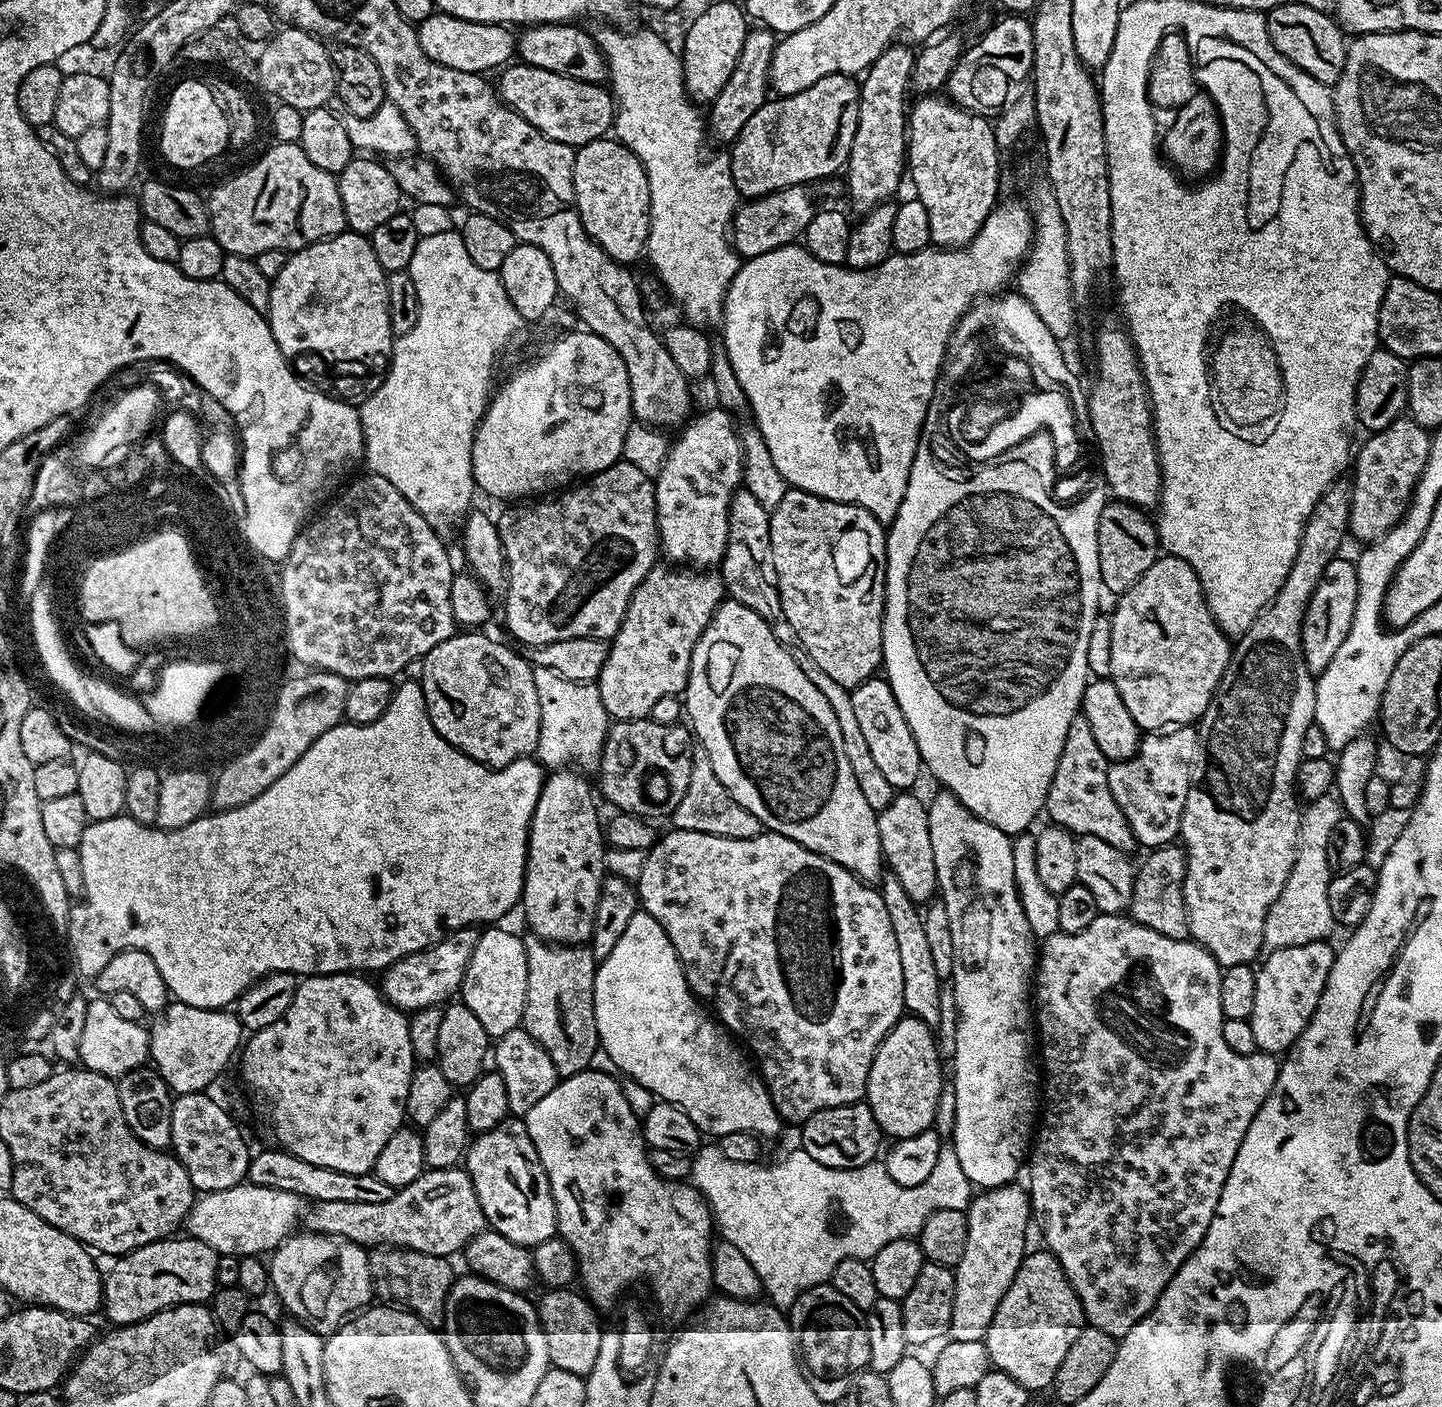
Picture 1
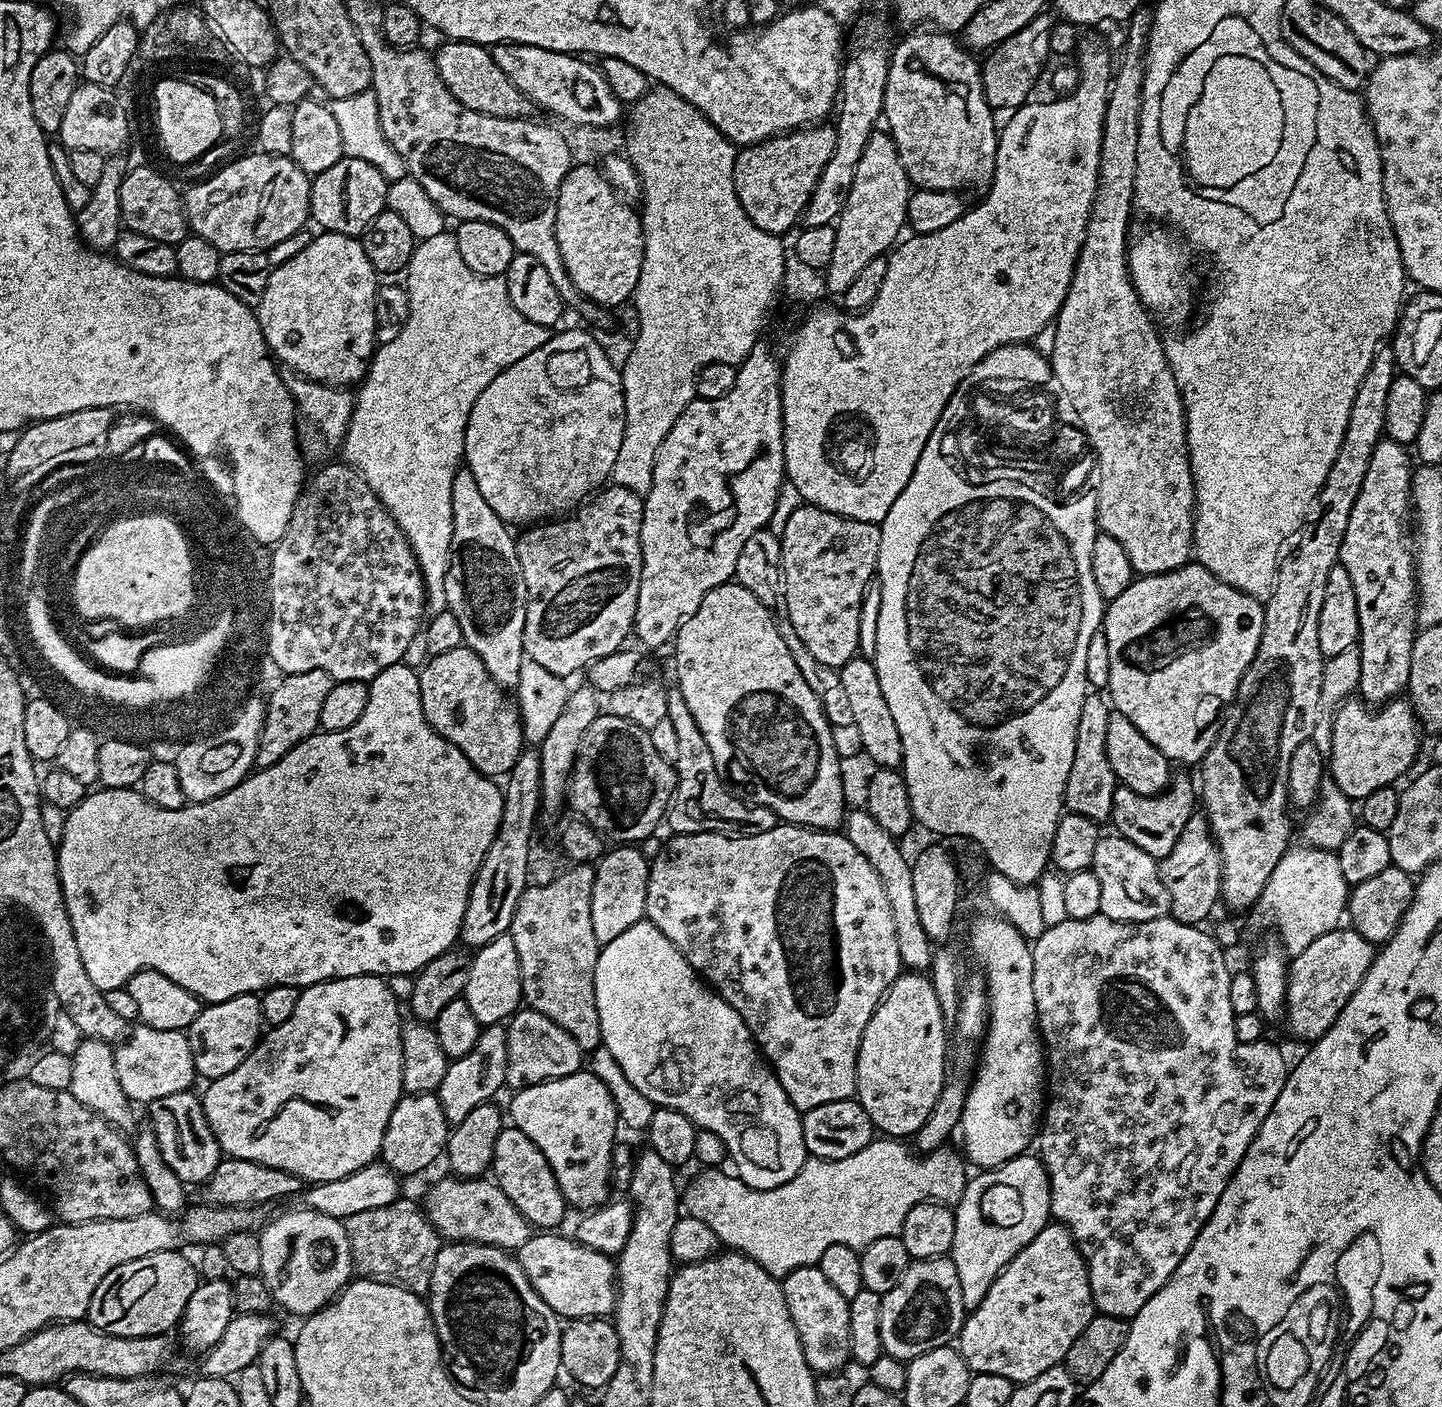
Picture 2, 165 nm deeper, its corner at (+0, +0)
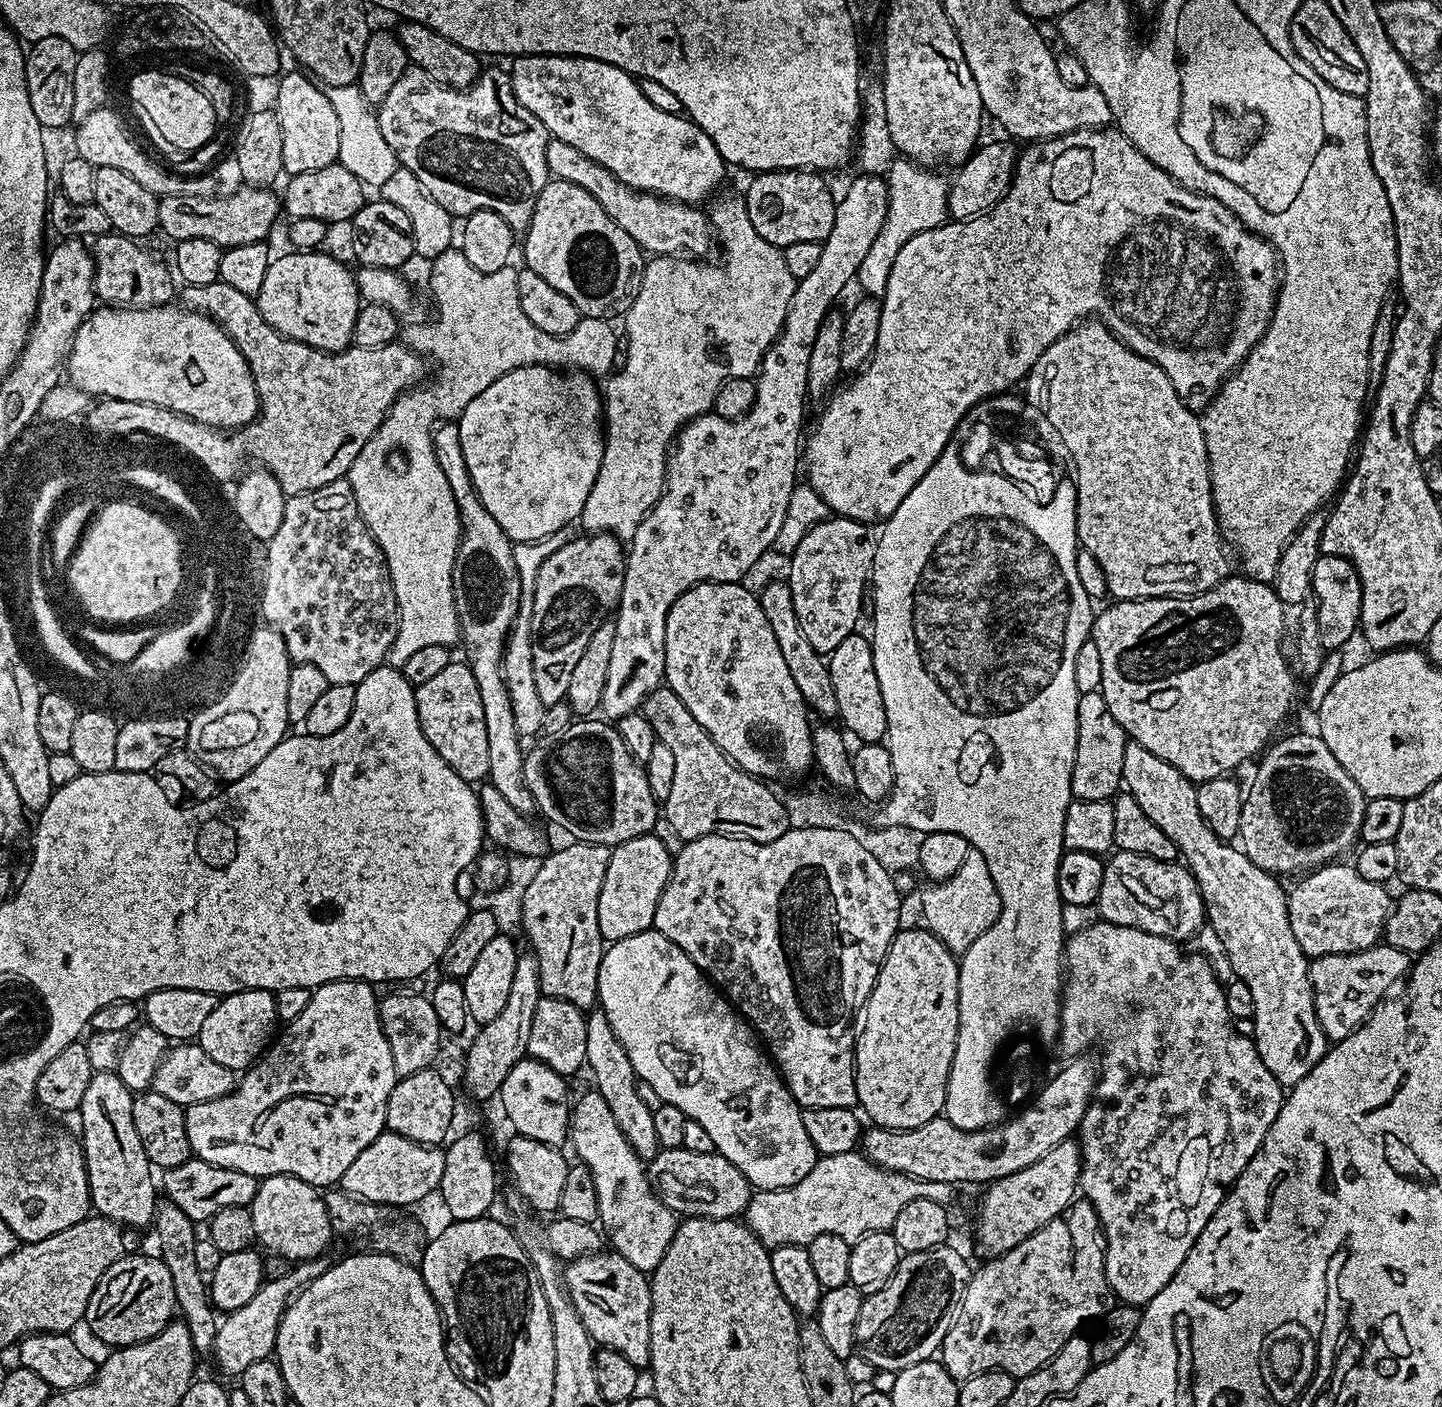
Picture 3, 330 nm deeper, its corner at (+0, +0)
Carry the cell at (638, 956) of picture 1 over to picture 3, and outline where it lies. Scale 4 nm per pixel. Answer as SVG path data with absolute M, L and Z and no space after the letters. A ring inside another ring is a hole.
M655 930L639 932L630 938L611 941L605 947L604 957L598 970L598 1004L606 1014L606 1018L609 1019L610 1026L613 1027L618 1041L625 1047L626 1055L630 1058L630 1063L642 1083L658 1093L661 1104L676 1106L682 1110L682 1114L687 1116L687 1119L706 1126L706 1131L709 1132L716 1151L730 1162L734 1162L734 1166L738 1166L738 1170L742 1170L742 1174L746 1174L753 1189L789 1188L802 1182L802 1178L806 1178L806 1174L810 1174L810 1170L817 1162L818 1153L816 1147L810 1142L810 1134L806 1134L806 1126L802 1126L800 1105L797 1104L796 1099L790 1094L790 1090L784 1085L779 1071L774 1067L773 1061L762 1047L761 1041L754 1035L748 1021L728 1003L716 985L701 972L700 968L694 966L692 959L678 946L674 946L674 942L670 942L661 932Z

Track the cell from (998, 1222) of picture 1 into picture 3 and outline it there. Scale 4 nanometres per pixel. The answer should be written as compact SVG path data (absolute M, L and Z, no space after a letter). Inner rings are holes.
M1075 1139L1066 1142L1058 1142L1046 1158L1038 1158L1034 1166L1026 1166L1026 1170L1018 1170L1018 1174L1010 1174L1001 1180L993 1180L991 1184L983 1189L984 1197L980 1200L980 1213L976 1216L976 1240L992 1256L1000 1256L1004 1252L1014 1250L1018 1242L1026 1242L1030 1234L1042 1230L1046 1222L1058 1218L1062 1210L1078 1196L1078 1185L1080 1183L1080 1145Z

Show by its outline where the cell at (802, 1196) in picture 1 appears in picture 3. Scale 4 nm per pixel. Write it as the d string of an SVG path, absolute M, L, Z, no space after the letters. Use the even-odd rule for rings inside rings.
M853 1150L846 1154L820 1156L810 1174L806 1174L806 1178L802 1178L802 1182L794 1186L757 1191L742 1216L748 1228L769 1250L787 1244L806 1246L811 1240L818 1238L818 1234L838 1234L844 1240L855 1242L858 1237L871 1232L887 1232L892 1229L894 1218L898 1218L898 1213L909 1202L914 1202L914 1198L930 1198L930 1202L948 1206L951 1205L952 1192L954 1188L951 1184L926 1182L913 1176L879 1168L877 1164L868 1160L863 1151Z

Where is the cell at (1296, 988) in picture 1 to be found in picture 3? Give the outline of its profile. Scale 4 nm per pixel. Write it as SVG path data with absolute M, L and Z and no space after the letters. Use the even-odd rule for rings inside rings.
M1387 942L1378 943L1361 952L1315 957L1308 969L1308 977L1312 983L1318 1022L1329 1041L1345 1040L1358 1031L1360 1025L1368 1021L1368 1015L1391 993L1388 991L1399 980L1401 983L1409 971L1409 953L1398 950Z

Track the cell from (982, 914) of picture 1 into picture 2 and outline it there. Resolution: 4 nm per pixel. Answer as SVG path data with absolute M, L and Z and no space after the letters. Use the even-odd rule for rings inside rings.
M991 915L978 917L968 932L988 993L988 1026L958 1129L964 1135L963 1155L980 1170L1025 1155L1046 1107L1046 1053L1036 1023L1032 944L1003 916Z

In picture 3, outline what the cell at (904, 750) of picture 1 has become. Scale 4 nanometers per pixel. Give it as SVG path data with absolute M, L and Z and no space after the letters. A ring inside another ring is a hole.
M860 635L848 636L846 642L840 643L827 657L830 682L834 682L834 698L838 698L836 716L839 723L849 733L852 731L860 744L879 744L888 735L886 706L882 702L882 686L874 670L871 639Z

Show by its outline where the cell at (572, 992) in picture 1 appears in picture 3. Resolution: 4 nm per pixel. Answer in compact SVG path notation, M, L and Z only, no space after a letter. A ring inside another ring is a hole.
M568 843L572 844L549 851L539 861L540 869L520 900L520 920L538 958L541 993L592 1010L598 1004L598 970L606 947L598 930L598 894L602 894L602 878L606 878L612 848L607 844Z

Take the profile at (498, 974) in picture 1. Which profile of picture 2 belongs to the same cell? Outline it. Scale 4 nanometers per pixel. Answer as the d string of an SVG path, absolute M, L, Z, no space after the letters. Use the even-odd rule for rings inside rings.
M511 934L494 938L486 946L475 949L470 966L470 978L466 978L462 997L470 1006L470 1014L481 1024L504 1024L522 1004L522 982L518 966L518 950Z

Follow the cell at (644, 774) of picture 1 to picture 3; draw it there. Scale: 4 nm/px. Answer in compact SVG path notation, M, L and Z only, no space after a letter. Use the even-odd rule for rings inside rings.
M577 719L564 731L564 735L553 743L556 745L548 753L544 753L540 748L534 749L533 752L531 749L524 757L524 781L530 790L530 794L534 794L534 802L536 803L539 815L542 814L550 823L557 824L560 828L565 828L572 835L569 837L575 838L577 841L585 844L607 844L609 846L615 846L622 842L630 842L630 838L647 836L655 829L652 827L656 824L656 816L658 820L658 801L656 801L654 794L650 790L650 782L644 773L643 763L634 759L630 754L630 750L626 750L626 742L622 742L622 734L618 734L618 730L611 723L605 722L603 719L600 719L601 721L596 719Z

